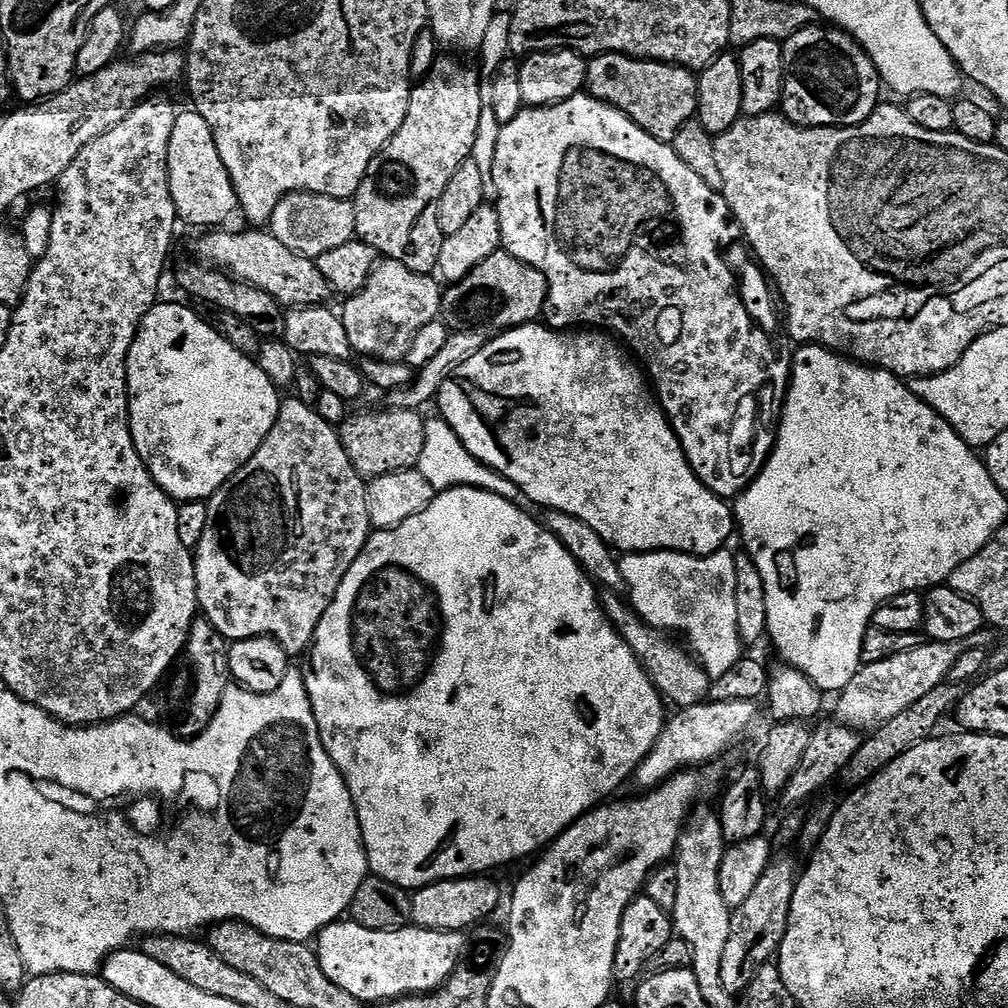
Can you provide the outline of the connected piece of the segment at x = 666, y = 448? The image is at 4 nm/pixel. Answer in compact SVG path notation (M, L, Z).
M533 322L523 324L520 328L509 328L493 335L484 343L482 350L478 350L478 354L466 358L466 362L462 362L462 366L458 366L454 370L454 374L450 378L446 378L446 382L442 382L438 397L439 404L439 415L453 428L454 434L461 440L462 446L477 462L516 484L519 495L523 499L526 498L533 500L536 504L541 504L544 510L561 511L562 514L573 515L574 518L581 519L617 553L685 552L687 556L712 556L727 545L724 543L731 536L733 539L733 505L725 497L715 496L696 477L674 430L670 426L668 415L664 413L659 400L650 399L650 388L646 383L646 376L641 365L611 335L605 334L603 331L557 330L545 326L543 323Z

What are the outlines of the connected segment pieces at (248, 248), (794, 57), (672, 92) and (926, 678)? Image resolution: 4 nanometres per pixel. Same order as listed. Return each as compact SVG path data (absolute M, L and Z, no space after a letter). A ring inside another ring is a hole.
M212 230L201 235L204 237L200 240L201 257L199 256L199 259L205 265L231 276L233 280L241 284L249 284L266 294L270 294L281 306L327 305L328 299L333 299L332 288L326 282L326 278L322 278L322 270L318 270L315 259L311 256L294 254L294 250L286 250L286 246L282 246L282 242L278 242L278 238L274 238L271 231L248 230L252 232L236 232L233 236L228 232L220 231L224 230Z
M813 26L798 30L790 39L783 41L784 50L784 95L782 114L800 128L853 128L866 118L881 103L882 81L876 72L876 64L864 53L864 48L853 36L835 26Z
M605 52L603 56L593 56L588 60L587 95L622 110L622 114L642 126L646 134L665 142L671 142L678 130L682 130L682 126L686 126L695 117L699 85L695 71L674 64L662 64L659 60L638 60L635 56L624 56L621 52Z
M985 630L958 642L922 642L914 650L902 651L891 658L861 665L854 678L847 683L837 697L835 719L847 728L875 730L880 725L909 709L930 690L948 679L950 666L958 662L958 657L971 648L987 649L993 643L991 631Z

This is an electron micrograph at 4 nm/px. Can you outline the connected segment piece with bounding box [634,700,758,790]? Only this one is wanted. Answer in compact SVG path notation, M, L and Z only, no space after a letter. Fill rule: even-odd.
M757 701L746 702L705 702L698 706L681 708L676 717L665 723L662 734L650 750L650 754L636 768L634 784L640 790L651 790L659 784L664 784L676 772L696 770L701 766L711 765L712 760L719 758L723 752L728 752L748 731L756 720Z

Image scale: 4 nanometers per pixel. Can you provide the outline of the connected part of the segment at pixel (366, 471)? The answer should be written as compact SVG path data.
M410 408L387 411L368 412L365 416L349 415L338 428L346 458L350 458L354 470L358 470L358 474L368 482L391 472L415 469L422 457L423 442L426 440L425 417L420 417L419 411Z

